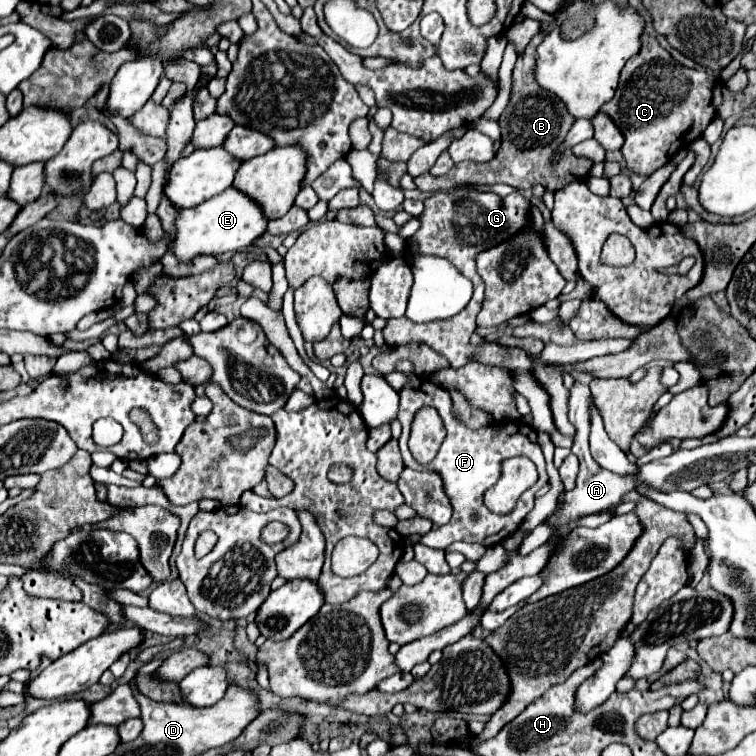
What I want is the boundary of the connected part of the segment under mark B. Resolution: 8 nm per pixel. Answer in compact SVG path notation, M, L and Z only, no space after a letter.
M536 35L534 41L528 43L526 51L518 57L514 73L512 73L512 99L504 113L500 115L500 123L506 123L506 139L502 139L500 149L496 151L496 157L490 159L488 163L456 163L446 175L434 177L430 173L414 177L414 183L420 191L448 191L456 185L496 185L496 183L506 183L512 185L520 191L528 191L534 185L542 185L546 191L556 193L558 189L564 189L570 185L570 181L584 181L590 177L592 161L590 159L580 159L574 157L570 151L564 153L560 163L550 163L552 151L564 141L570 125L574 119L566 111L564 103L556 97L546 93L544 89L538 87L534 81L534 61L536 61L536 47L540 45L544 37Z

